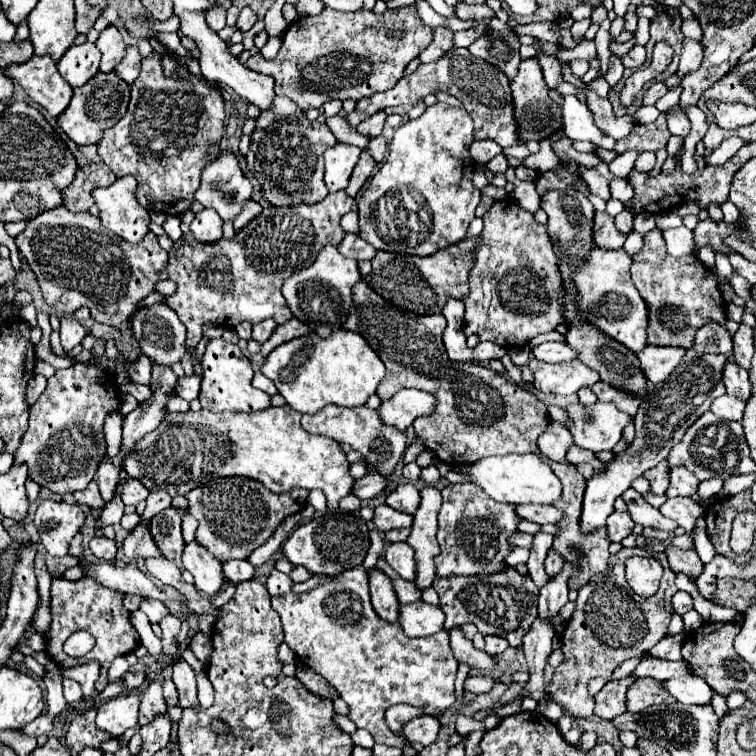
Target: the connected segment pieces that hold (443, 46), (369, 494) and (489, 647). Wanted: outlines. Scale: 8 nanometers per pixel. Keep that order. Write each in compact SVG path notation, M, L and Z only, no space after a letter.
M436 28L430 46L418 56L418 60L420 60L422 64L436 62L436 60L442 58L448 50L452 50L452 32L450 32L448 28Z
M368 472L368 474L364 474L362 478L354 480L352 494L358 496L360 500L364 500L364 498L374 498L374 496L378 496L378 494L384 490L384 486L386 486L386 478L384 478L384 476Z
M488 636L486 638L486 652L490 654L490 656L498 656L498 654L502 654L504 650L508 648L508 642L504 640L504 638L500 638L500 636Z

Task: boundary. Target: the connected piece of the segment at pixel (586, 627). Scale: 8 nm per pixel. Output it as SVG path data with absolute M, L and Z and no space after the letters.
M622 548L608 562L608 570L590 578L588 584L580 586L576 598L576 610L566 622L562 634L564 662L554 670L548 694L574 718L594 716L594 698L588 694L588 680L594 676L612 676L612 672L628 658L642 656L666 636L668 622L672 618L670 598L678 592L674 578L676 574L668 568L662 554L658 558L664 562L664 576L656 596L642 598L632 592L624 578L624 564L630 556L638 556L638 548Z

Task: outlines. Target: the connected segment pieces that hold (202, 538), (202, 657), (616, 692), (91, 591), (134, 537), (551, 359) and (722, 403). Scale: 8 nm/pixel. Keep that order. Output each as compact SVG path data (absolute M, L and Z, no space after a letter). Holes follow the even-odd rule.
M230 476L230 478L216 478L208 484L202 484L188 494L188 512L200 522L196 530L196 542L210 550L220 562L222 560L246 560L258 546L262 546L278 528L278 524L296 512L302 512L306 506L308 490L294 488L284 494L276 494L264 484L244 478L244 476Z
M196 632L196 634L190 638L188 646L190 646L190 650L194 652L194 656L196 656L202 664L208 662L208 656L210 656L210 652L212 652L212 640L210 640L210 634Z
M622 678L622 680L610 680L608 682L608 708L606 708L606 720L612 720L626 712L626 690L632 686L634 678Z
M84 576L76 582L70 582L64 578L54 578L50 596L52 596L52 602L50 602L52 624L50 624L50 630L46 632L46 652L62 668L72 668L72 666L88 662L88 660L100 660L102 674L96 682L96 690L102 692L108 684L106 672L108 672L108 666L112 664L112 660L138 648L138 636L136 636L136 630L132 628L132 624L128 624L128 610L122 604L122 594L116 590L104 588L102 584L96 584L96 580ZM76 630L88 630L96 638L96 646L88 652L88 656L70 658L62 650L64 640L68 640L68 636Z
M138 524L124 540L124 554L134 560L144 560L144 556L160 556L160 550L156 544L152 544L152 538L148 536L148 526Z
M544 342L532 350L534 358L548 362L548 364L558 364L558 362L570 362L576 360L576 350L572 350L564 342Z
M728 394L712 400L712 406L710 406L710 410L716 416L724 418L724 420L742 420L744 408L746 408L746 402L744 400L734 398L734 396L728 396Z

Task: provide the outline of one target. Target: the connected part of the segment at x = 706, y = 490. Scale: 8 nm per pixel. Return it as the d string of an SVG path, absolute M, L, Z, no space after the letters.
M710 478L710 480L706 480L706 482L700 482L700 486L698 486L698 496L700 496L698 504L700 504L702 508L706 508L706 504L704 504L706 498L714 496L720 488L722 488L722 480L720 480L720 478Z

